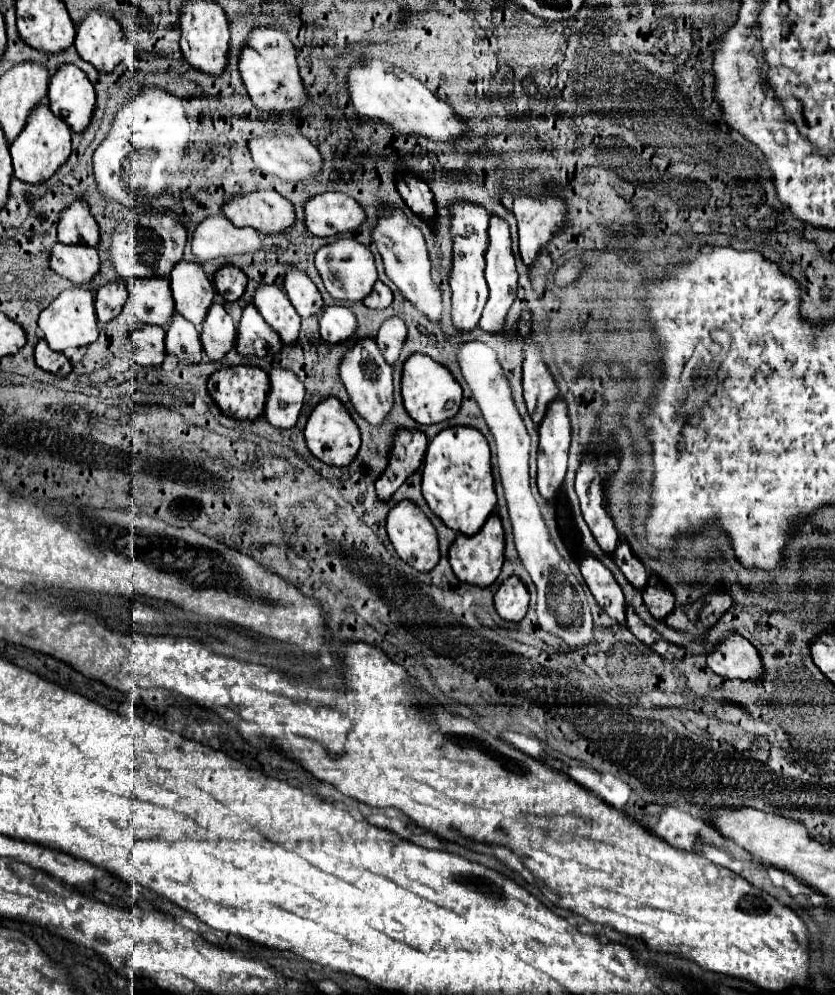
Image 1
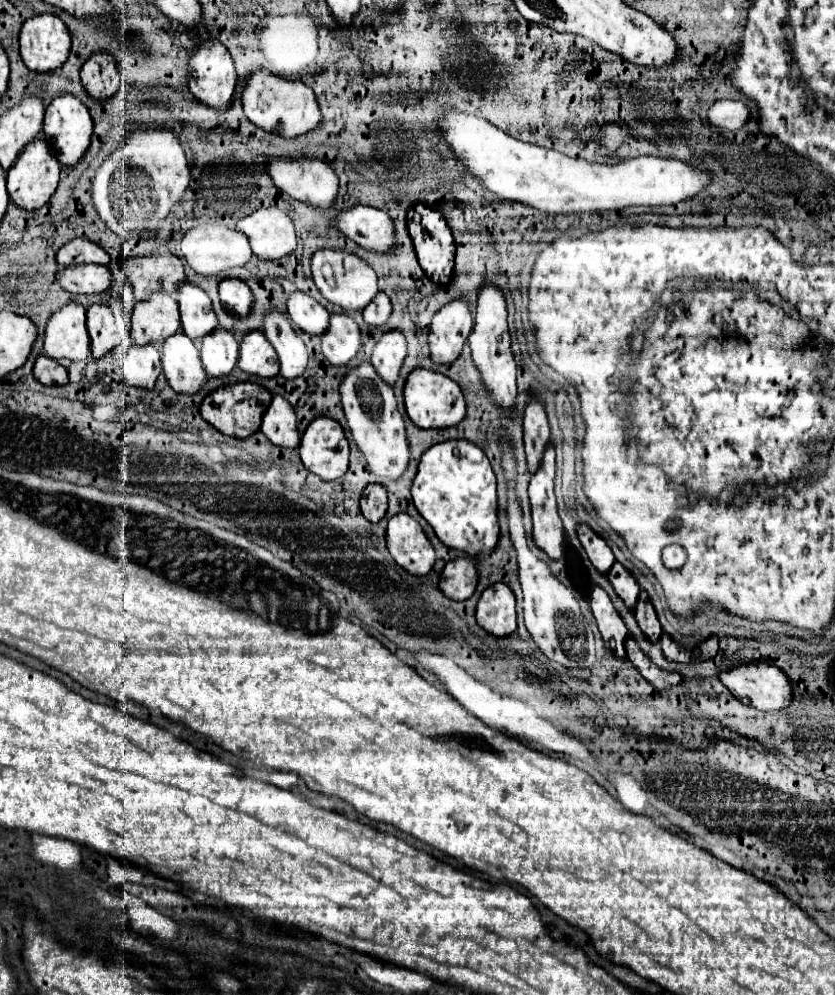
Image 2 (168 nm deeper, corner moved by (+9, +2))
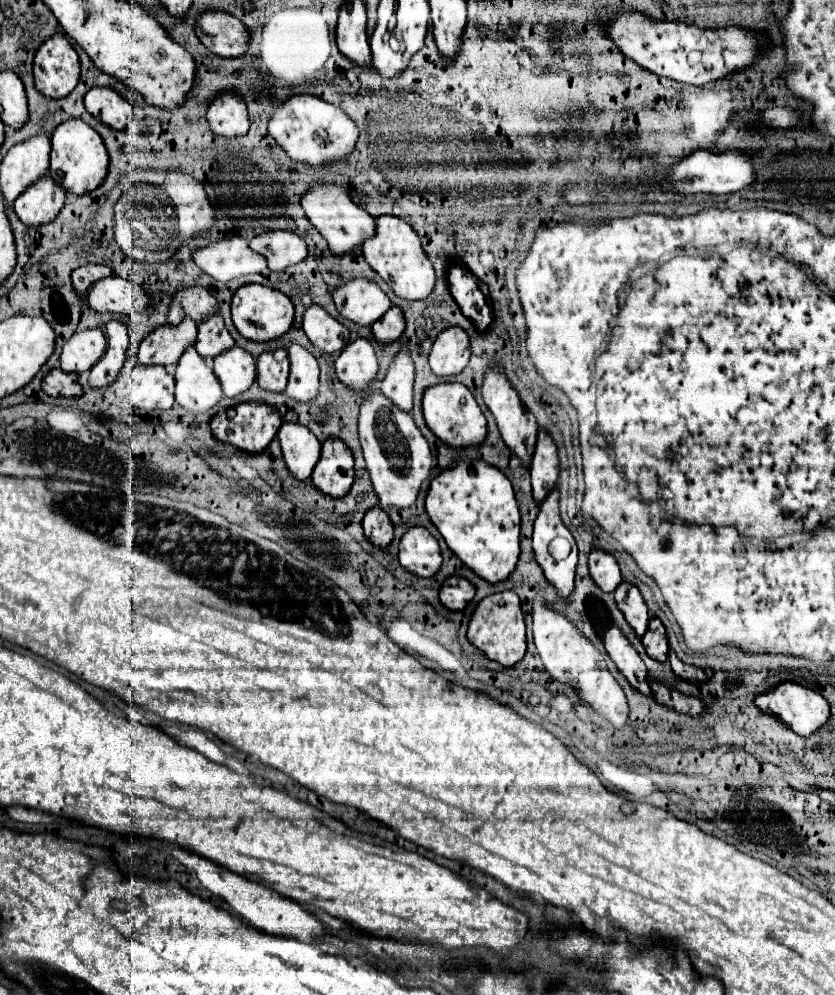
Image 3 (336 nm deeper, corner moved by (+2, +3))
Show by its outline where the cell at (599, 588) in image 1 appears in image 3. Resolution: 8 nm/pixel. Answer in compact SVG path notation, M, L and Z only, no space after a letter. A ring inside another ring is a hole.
M614 626L608 628L608 632L604 634L604 644L614 666L630 682L630 686L642 692L644 696L652 696L650 684L648 684L648 670L640 660L638 652L632 648L632 644L628 644L626 636L620 634L620 628L614 628Z

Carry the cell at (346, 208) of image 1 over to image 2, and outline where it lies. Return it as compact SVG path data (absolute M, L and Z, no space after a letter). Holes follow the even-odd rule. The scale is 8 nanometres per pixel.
M361 203L339 211L329 219L329 227L339 229L343 235L373 253L389 253L391 243L395 241L393 223L387 213Z

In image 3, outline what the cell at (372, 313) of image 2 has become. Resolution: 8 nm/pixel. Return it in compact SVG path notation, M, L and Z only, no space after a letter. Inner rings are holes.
M392 306L380 320L376 320L376 324L372 324L372 334L378 346L388 346L404 334L404 328L406 322L402 310L398 306Z

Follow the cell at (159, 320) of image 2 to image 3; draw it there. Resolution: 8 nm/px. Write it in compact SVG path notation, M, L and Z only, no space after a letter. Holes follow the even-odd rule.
M182 320L180 326L160 326L142 340L138 362L146 366L176 366L186 348L196 344L196 334L198 330L196 324L192 324L192 320Z

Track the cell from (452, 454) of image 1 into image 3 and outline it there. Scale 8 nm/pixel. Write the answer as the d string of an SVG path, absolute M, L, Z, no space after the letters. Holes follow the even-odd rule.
M458 462L448 468L448 472L440 472L428 490L426 496L426 510L432 524L444 536L448 548L480 578L490 584L506 580L514 570L520 556L520 512L518 502L512 490L510 480L498 468L486 462Z

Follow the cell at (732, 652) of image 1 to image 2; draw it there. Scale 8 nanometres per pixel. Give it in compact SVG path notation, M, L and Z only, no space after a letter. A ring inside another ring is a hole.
M741 661L719 673L721 683L745 705L761 711L783 709L789 705L791 685L775 665L763 661Z

